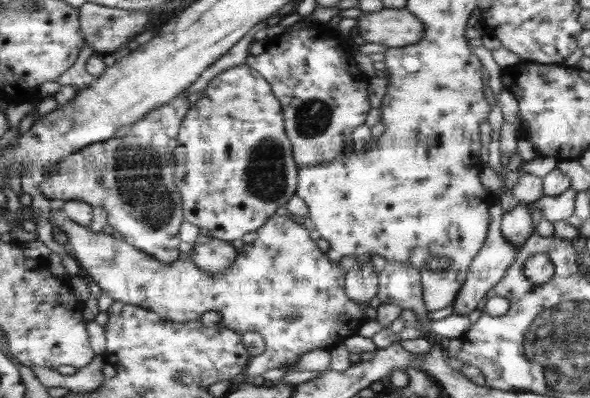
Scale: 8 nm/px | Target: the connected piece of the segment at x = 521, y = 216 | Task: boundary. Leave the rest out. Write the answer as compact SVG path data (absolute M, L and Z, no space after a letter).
M520 202L515 208L503 214L502 233L517 247L521 247L534 234L531 214L531 210L524 202Z

